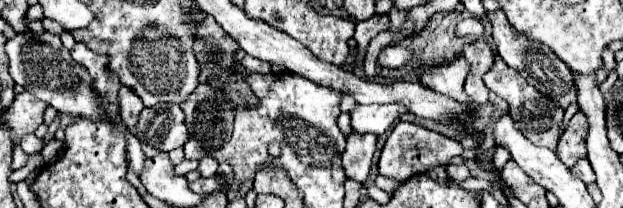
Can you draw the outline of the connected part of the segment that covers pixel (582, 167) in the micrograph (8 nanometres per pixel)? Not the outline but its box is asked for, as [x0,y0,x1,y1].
[570,158,596,184]

